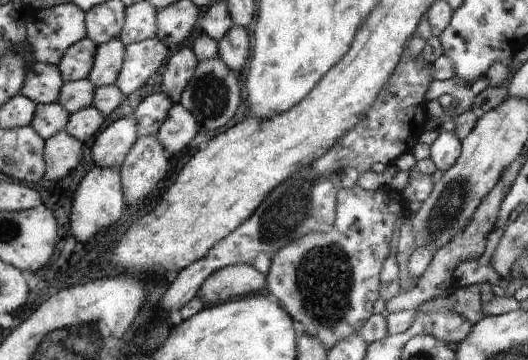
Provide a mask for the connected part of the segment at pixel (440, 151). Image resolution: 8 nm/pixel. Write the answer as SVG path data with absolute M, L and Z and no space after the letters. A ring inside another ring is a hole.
M451 125L439 130L438 137L429 146L430 159L440 171L446 172L461 155L461 140Z

